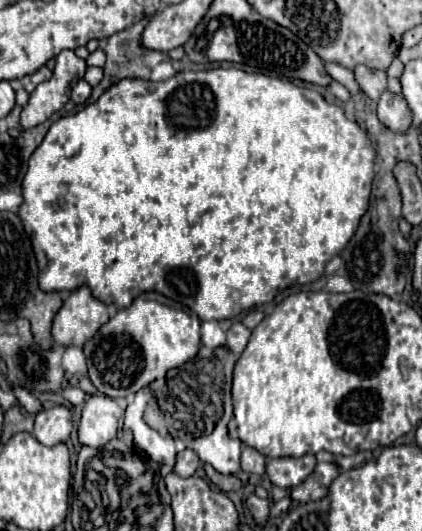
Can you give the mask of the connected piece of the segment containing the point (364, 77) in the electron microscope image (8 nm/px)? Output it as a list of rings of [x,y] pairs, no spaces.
[[[357,66],[355,78],[361,90],[373,100],[379,100],[379,96],[387,90],[387,74],[383,70],[371,70],[367,66]]]

